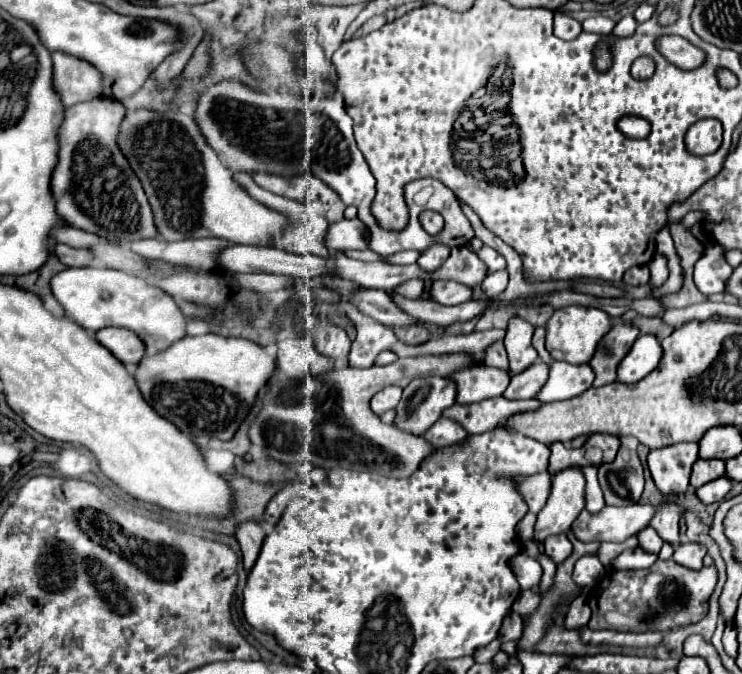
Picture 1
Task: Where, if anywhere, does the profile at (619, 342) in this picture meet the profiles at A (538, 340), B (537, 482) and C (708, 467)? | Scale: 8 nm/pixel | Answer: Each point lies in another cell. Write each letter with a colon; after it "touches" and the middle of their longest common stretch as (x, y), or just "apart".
A: apart
B: apart
C: apart

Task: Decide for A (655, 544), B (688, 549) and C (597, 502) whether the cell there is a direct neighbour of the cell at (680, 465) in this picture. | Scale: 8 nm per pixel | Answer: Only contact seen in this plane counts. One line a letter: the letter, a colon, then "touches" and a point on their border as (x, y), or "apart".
A: apart
B: apart
C: apart

